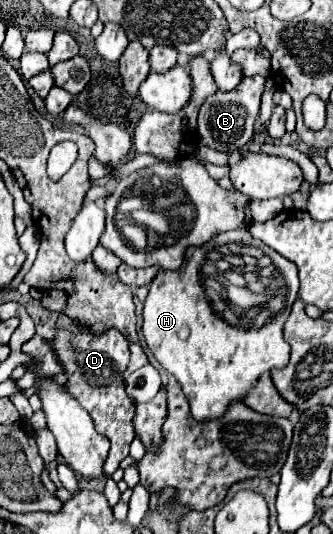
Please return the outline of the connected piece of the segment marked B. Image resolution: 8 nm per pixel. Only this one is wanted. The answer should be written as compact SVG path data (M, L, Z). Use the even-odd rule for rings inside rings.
M251 76L251 78L243 78L241 84L231 92L217 90L215 94L207 96L205 102L201 104L199 116L197 116L199 140L203 140L203 144L207 144L219 152L235 152L241 146L245 146L253 136L255 120L259 116L263 88L265 88L265 78Z

